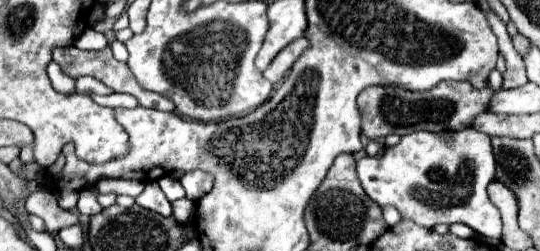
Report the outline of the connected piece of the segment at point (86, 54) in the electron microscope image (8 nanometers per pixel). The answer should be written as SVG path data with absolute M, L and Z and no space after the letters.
M56 47L56 49L54 49L54 61L56 61L56 63L62 67L62 71L64 71L68 77L72 77L72 79L78 79L78 77L82 77L82 75L90 75L90 77L102 81L106 87L110 87L110 89L116 91L116 93L130 93L130 95L134 95L134 97L140 101L142 107L158 109L158 111L174 111L174 103L172 103L170 99L166 99L166 97L162 97L162 95L158 95L158 93L146 93L146 91L138 85L138 81L134 81L134 75L130 73L128 65L124 65L124 63L120 63L120 61L116 61L116 59L112 57L110 47L108 47L108 49L102 49L102 51L82 51L82 49L78 49L78 47Z

